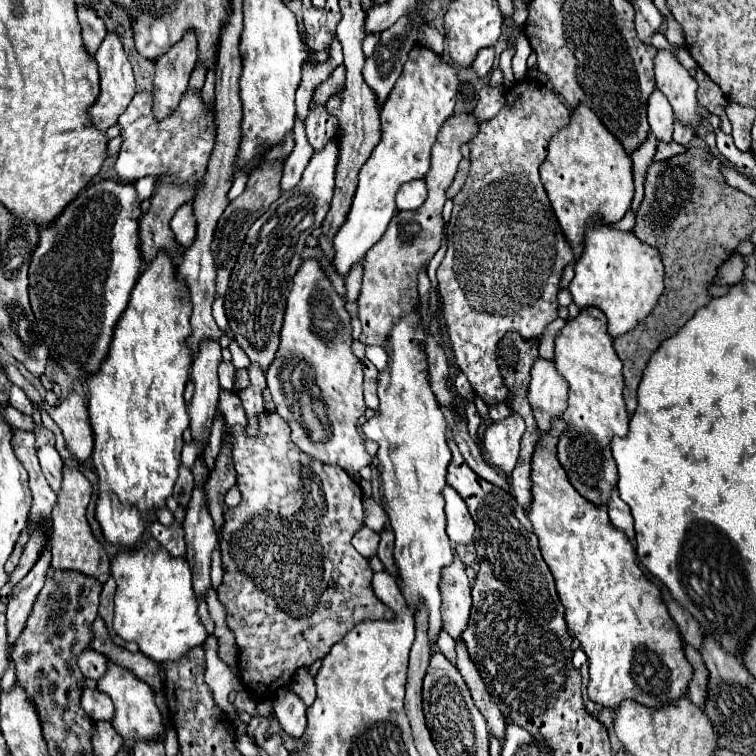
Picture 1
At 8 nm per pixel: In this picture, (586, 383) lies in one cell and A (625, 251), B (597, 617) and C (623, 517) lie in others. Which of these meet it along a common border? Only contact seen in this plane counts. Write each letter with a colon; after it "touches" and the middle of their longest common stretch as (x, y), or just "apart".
A: touches (606, 319)
B: touches (566, 472)
C: touches (610, 496)

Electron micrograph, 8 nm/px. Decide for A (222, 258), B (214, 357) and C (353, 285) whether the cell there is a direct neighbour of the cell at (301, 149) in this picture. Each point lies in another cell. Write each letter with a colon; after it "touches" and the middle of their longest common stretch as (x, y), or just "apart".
A: touches (280, 178)
B: apart
C: apart

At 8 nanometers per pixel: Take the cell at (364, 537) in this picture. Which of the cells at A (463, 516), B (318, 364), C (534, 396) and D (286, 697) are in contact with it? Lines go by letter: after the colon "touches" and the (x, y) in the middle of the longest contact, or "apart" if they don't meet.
A: apart
B: apart
C: apart
D: apart

